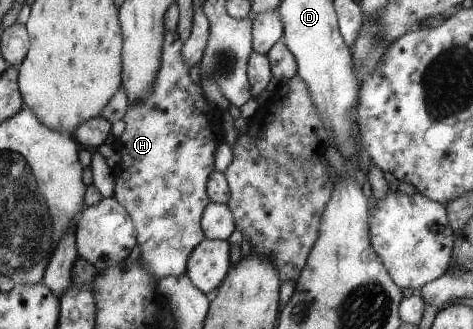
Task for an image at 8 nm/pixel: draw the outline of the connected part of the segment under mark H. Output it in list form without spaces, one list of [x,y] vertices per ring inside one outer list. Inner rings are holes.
[[[165,31],[162,40],[162,53],[160,54],[160,69],[156,71],[156,77],[154,77],[154,83],[152,83],[152,91],[150,91],[148,95],[144,95],[138,103],[130,103],[130,105],[126,106],[125,113],[121,118],[124,120],[124,131],[122,131],[122,135],[117,137],[111,144],[114,151],[117,151],[120,155],[120,159],[113,169],[114,187],[111,197],[120,203],[130,216],[134,226],[136,245],[138,245],[138,249],[140,249],[139,258],[137,259],[138,265],[140,265],[148,275],[152,275],[155,281],[170,275],[172,275],[172,277],[178,277],[178,275],[185,273],[185,265],[190,252],[202,241],[203,233],[202,229],[200,229],[200,217],[209,202],[204,189],[206,189],[208,175],[210,175],[214,169],[212,165],[212,163],[214,163],[214,151],[216,151],[216,147],[223,142],[223,128],[221,125],[223,111],[218,109],[212,102],[206,100],[193,70],[186,67],[182,55],[180,55],[180,49],[182,49],[182,40],[176,37],[176,32]]]

